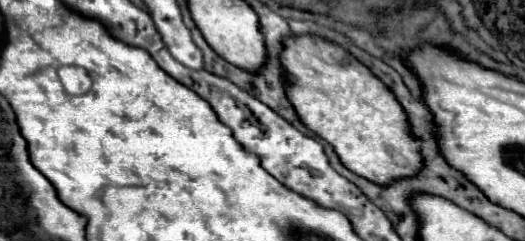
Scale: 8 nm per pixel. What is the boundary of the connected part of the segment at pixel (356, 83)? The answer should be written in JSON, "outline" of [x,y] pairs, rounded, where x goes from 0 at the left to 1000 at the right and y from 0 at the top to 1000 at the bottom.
{"outline":[[[552,154],[541,178],[537,270],[549,295],[549,402],[564,444],[568,485],[587,535],[636,610],[659,701],[720,759],[724,776],[750,759],[750,743],[796,726],[796,693],[804,693],[804,627],[796,627],[796,577],[781,560],[770,444],[750,402],[747,369],[709,311],[709,295],[678,253],[659,203],[606,154]]]}

